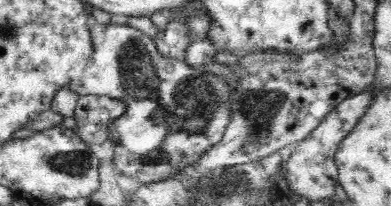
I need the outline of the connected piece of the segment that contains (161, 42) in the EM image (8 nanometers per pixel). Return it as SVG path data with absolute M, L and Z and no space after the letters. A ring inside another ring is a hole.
M170 21L164 31L160 29L156 33L156 37L153 40L158 51L163 56L184 61L190 37L191 33L186 28L186 24Z

